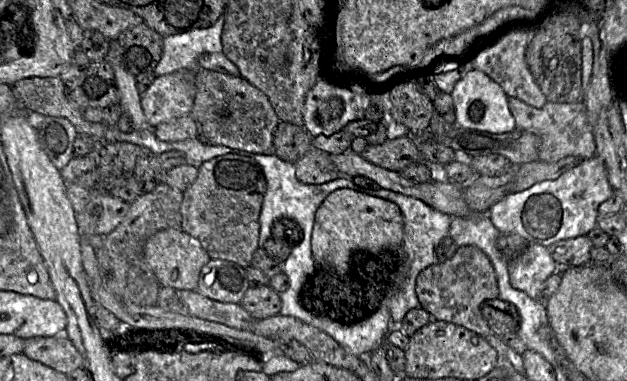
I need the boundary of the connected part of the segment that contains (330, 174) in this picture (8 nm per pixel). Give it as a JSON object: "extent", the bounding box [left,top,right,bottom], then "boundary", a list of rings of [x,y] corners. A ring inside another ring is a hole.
{"extent":[294,148,340,185],"boundary":[[[311,148],[294,166],[295,176],[303,184],[319,185],[340,177],[330,154],[319,149]]]}

